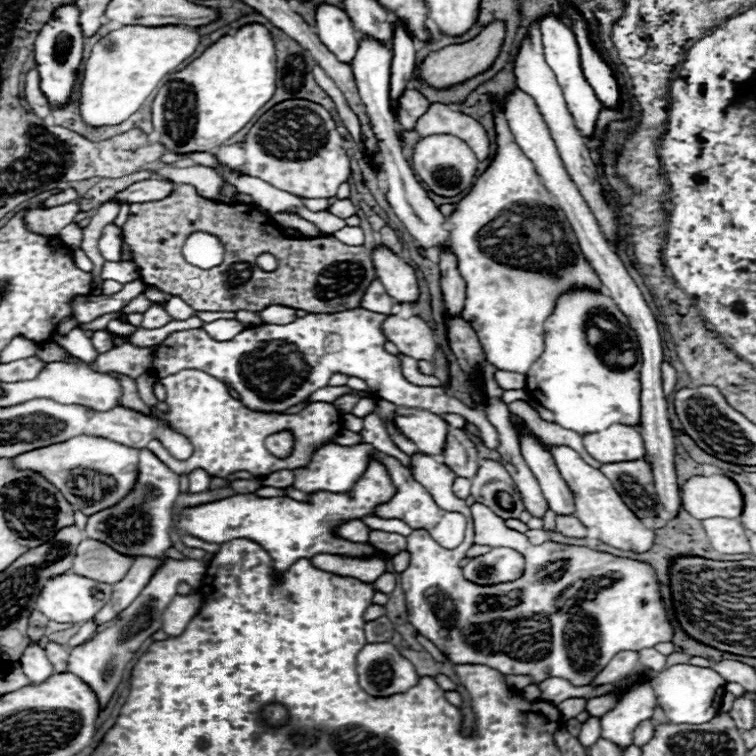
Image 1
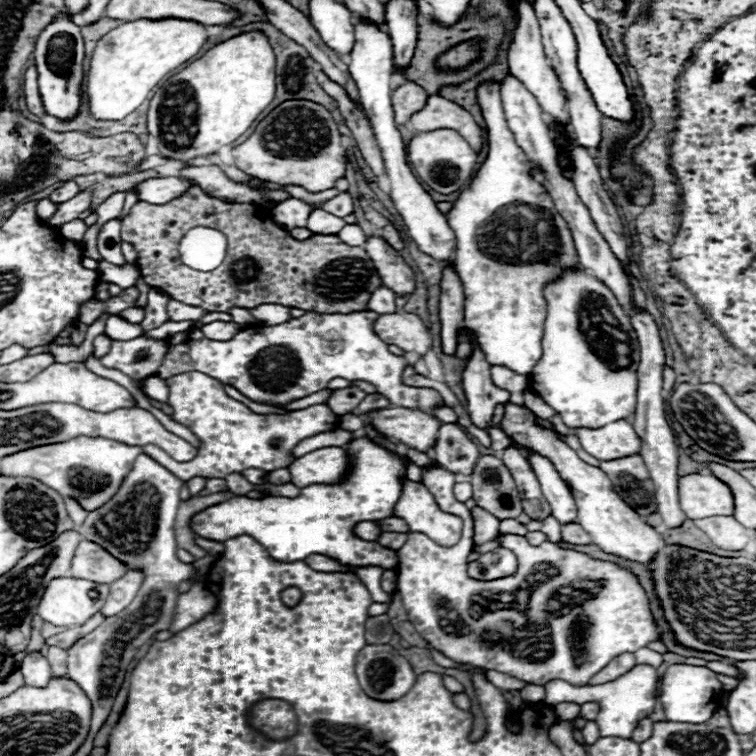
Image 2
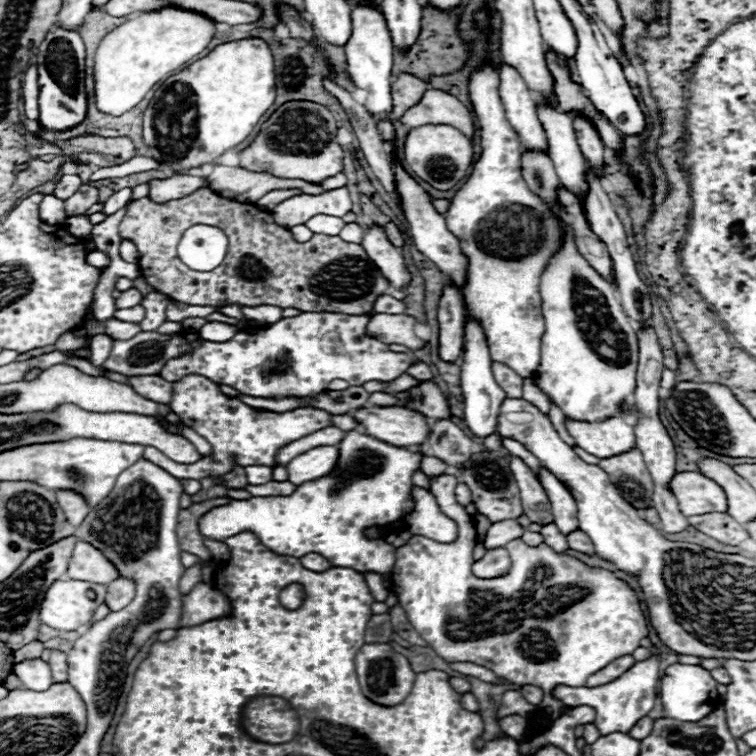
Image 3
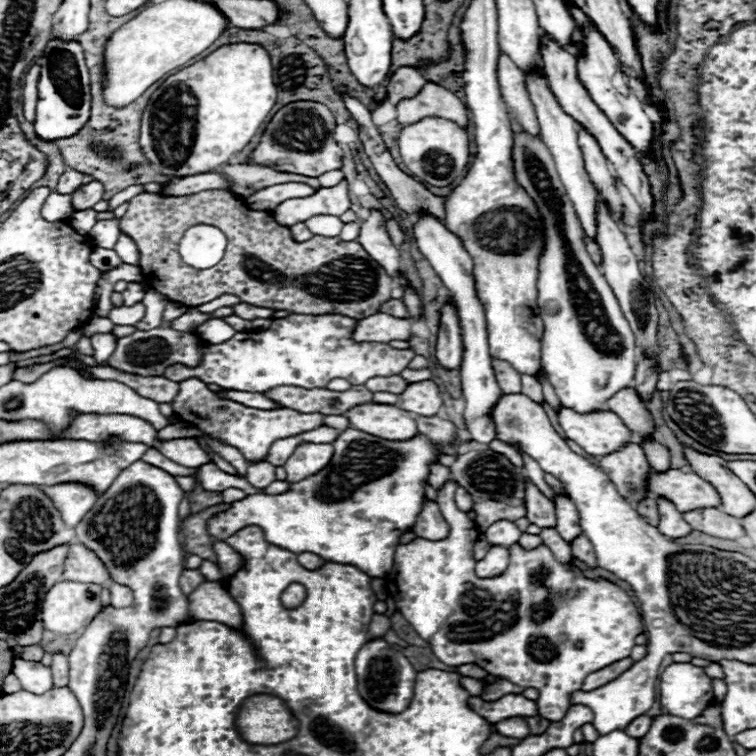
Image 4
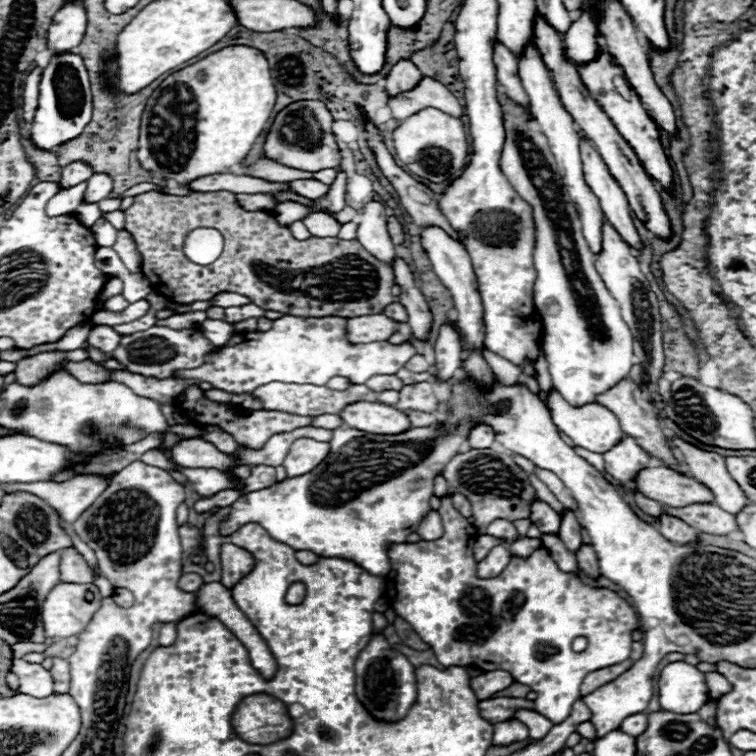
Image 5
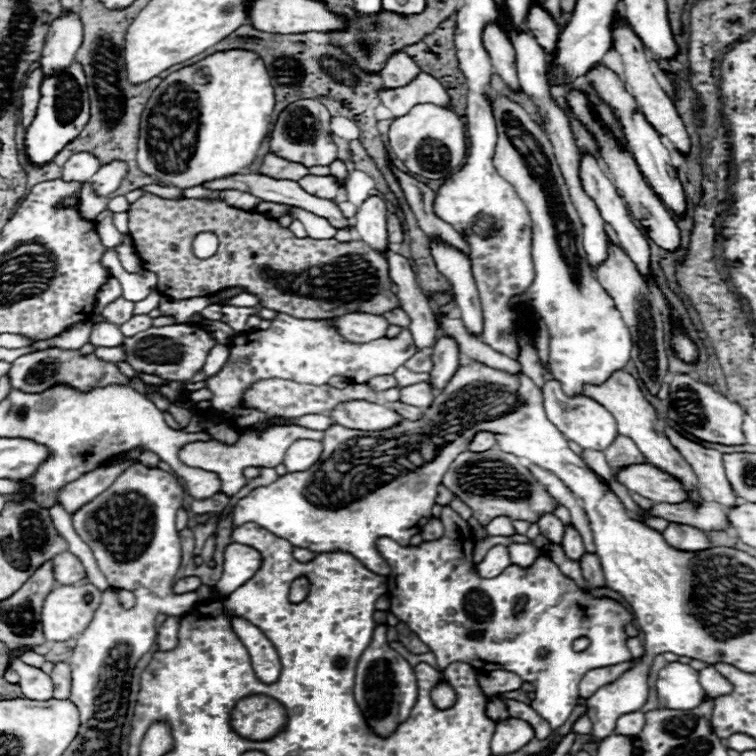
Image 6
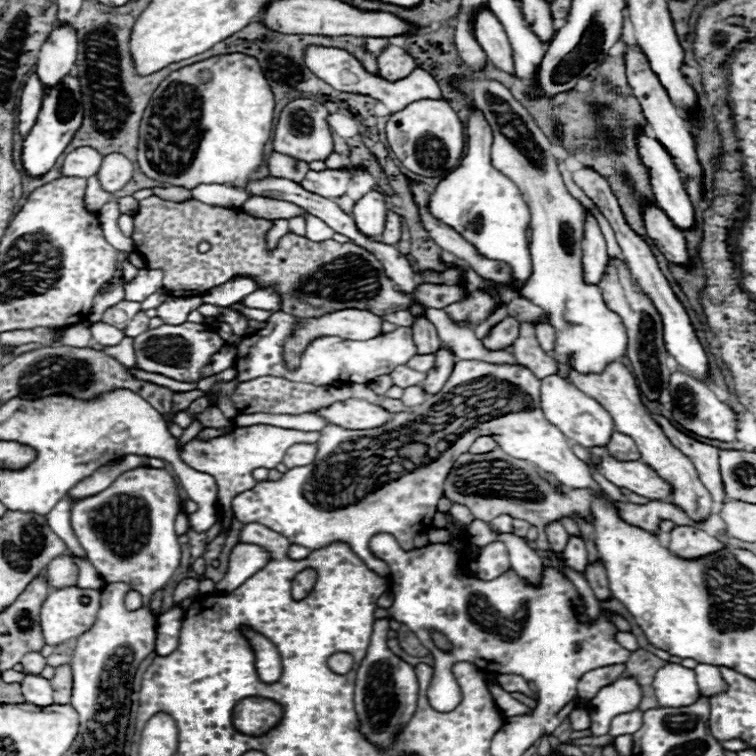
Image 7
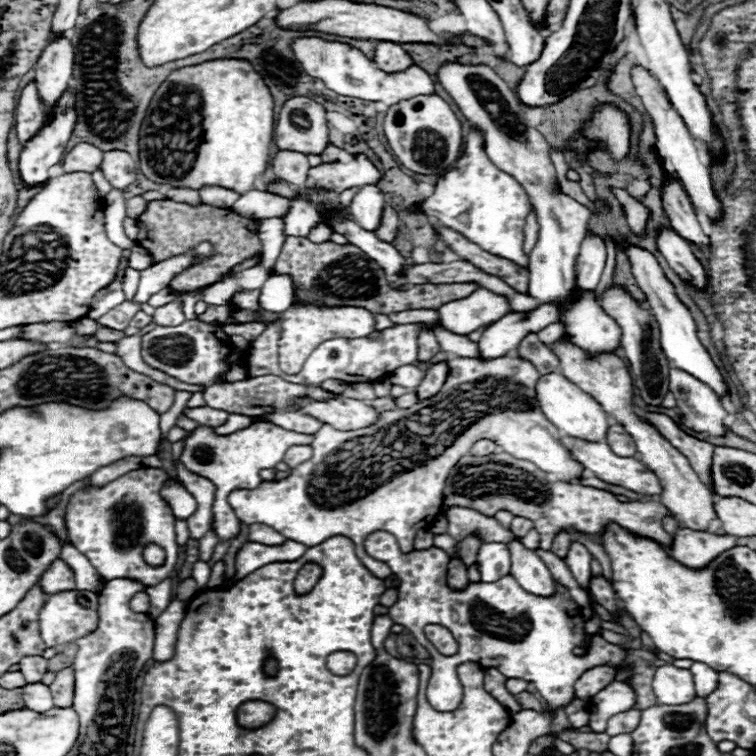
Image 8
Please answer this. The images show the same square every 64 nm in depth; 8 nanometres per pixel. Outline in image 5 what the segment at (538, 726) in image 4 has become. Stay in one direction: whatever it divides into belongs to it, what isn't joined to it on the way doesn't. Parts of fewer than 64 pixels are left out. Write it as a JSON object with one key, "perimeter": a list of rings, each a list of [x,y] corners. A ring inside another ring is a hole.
{"perimeter":[[[518,710],[518,712],[514,714],[514,718],[518,718],[520,722],[524,722],[524,724],[528,726],[530,738],[534,738],[534,740],[544,738],[544,736],[550,732],[550,728],[552,728],[552,722],[550,722],[548,718],[544,718],[544,716],[540,716],[538,712]]]}

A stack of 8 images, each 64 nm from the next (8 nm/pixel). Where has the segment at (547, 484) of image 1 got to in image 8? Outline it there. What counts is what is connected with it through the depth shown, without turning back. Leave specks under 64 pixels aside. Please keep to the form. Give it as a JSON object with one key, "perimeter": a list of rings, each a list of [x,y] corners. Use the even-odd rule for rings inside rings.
{"perimeter":[[[572,542],[570,544],[564,562],[566,562],[566,566],[570,568],[570,572],[574,574],[574,578],[578,580],[578,584],[582,588],[588,586],[590,576],[592,576],[592,572],[590,572],[590,560],[592,560],[592,556],[586,550],[584,544],[580,544],[580,542]]]}

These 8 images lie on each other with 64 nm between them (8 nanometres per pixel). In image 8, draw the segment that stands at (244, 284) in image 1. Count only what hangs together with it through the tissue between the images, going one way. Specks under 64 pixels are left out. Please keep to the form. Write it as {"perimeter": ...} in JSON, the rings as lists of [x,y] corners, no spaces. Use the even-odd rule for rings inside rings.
{"perimeter":[[[150,200],[146,204],[146,210],[138,216],[136,222],[138,222],[136,244],[146,248],[152,254],[156,264],[172,256],[184,254],[188,250],[194,250],[198,242],[210,242],[214,246],[212,258],[192,264],[188,270],[176,274],[170,280],[170,288],[178,292],[190,292],[190,290],[212,286],[220,282],[234,266],[242,264],[244,260],[256,254],[262,254],[262,242],[258,238],[258,222],[236,214],[230,208],[216,208],[206,204],[190,206],[172,200]],[[288,236],[272,266],[272,274],[290,274],[294,284],[294,302],[320,304],[320,306],[356,306],[374,314],[390,314],[400,310],[434,308],[452,300],[462,300],[476,290],[476,284],[420,284],[408,290],[390,288],[384,270],[352,244],[322,242],[314,244],[308,238]]]}

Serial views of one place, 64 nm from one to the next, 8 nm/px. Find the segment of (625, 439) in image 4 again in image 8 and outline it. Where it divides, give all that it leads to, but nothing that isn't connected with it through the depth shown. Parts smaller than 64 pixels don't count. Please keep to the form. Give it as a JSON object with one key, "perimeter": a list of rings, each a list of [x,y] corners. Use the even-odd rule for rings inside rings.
{"perimeter":[[[558,372],[540,376],[536,390],[538,390],[536,400],[540,404],[540,410],[556,428],[560,428],[562,434],[580,438],[586,442],[604,442],[606,440],[610,424],[608,424],[604,408],[596,400],[592,400],[592,396],[588,396],[586,392],[580,392],[580,388],[576,388],[576,384],[572,384],[568,378],[564,378]]]}

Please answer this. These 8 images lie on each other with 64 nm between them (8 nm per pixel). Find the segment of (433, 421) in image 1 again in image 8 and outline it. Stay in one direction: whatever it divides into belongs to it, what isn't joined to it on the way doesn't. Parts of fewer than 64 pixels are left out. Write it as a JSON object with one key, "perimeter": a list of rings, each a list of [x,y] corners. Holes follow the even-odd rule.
{"perimeter":[[[326,400],[326,402],[308,402],[300,404],[300,410],[308,416],[322,420],[340,430],[358,430],[374,424],[380,414],[362,400]]]}

